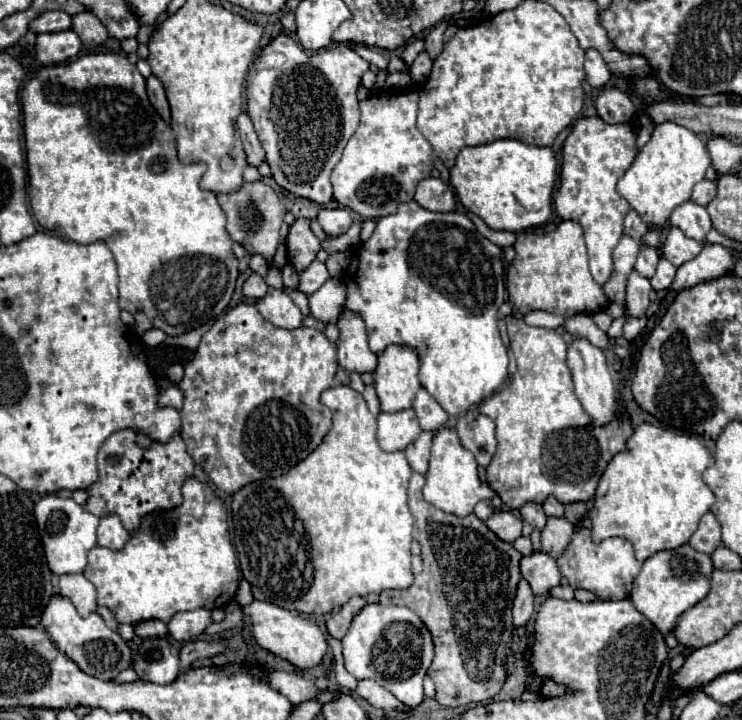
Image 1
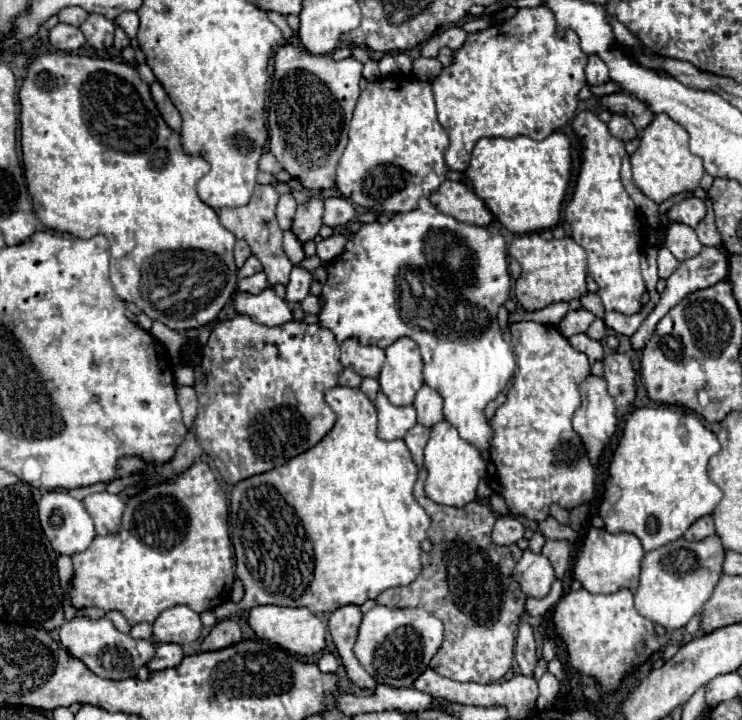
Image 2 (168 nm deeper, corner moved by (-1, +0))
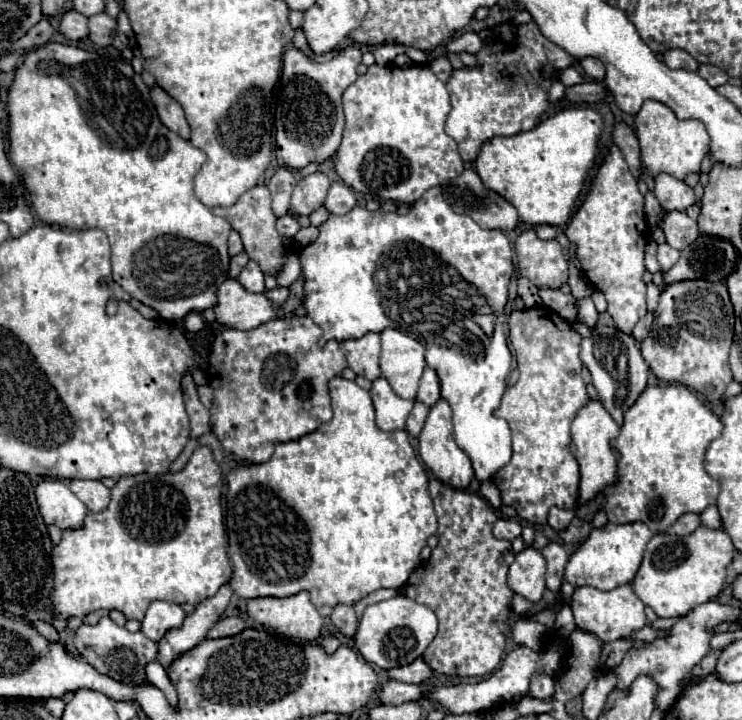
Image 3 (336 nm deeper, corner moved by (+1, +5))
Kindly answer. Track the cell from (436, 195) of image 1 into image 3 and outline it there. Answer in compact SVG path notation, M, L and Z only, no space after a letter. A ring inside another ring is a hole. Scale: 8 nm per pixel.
M466 169L462 175L442 183L442 193L446 197L446 203L460 215L470 215L482 229L500 229L500 231L510 231L520 225L518 211L514 205L510 205L504 197L498 193L486 189L474 169Z

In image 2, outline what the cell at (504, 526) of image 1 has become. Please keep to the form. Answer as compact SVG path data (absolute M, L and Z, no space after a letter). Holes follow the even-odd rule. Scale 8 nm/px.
M498 516L494 530L492 530L492 540L500 546L516 544L524 536L524 526L514 518L514 516Z

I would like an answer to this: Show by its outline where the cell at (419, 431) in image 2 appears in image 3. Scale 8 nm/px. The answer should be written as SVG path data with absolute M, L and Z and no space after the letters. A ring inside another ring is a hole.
M414 401L414 409L410 411L408 421L406 421L406 431L408 431L410 435L418 437L420 429L424 427L424 421L426 421L426 417L428 417L428 411L430 411L430 409L428 409L426 405L422 405L420 401Z

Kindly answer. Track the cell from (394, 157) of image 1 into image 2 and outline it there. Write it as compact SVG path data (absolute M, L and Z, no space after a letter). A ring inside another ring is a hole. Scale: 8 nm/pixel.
M396 76L396 78L382 78L378 82L370 82L354 108L354 116L350 122L350 140L348 146L338 162L336 168L336 186L344 198L350 202L368 208L376 214L396 214L414 210L420 196L430 196L440 182L446 180L446 164L444 164L444 150L448 146L448 136L444 128L438 124L432 86L430 82L416 80L414 76Z

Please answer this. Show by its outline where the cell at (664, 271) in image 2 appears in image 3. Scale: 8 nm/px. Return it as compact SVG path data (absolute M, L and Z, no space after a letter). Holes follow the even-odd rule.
M664 243L664 245L658 247L658 263L660 263L660 267L662 267L664 273L678 261L678 257L680 257L680 251L674 249L674 247L670 247L668 243Z

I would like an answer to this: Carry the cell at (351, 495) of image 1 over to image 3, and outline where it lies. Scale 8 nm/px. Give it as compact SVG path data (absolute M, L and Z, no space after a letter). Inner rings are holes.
M334 377L330 381L330 397L332 397L332 409L334 417L326 425L320 425L316 431L282 443L274 449L272 457L264 463L244 463L234 467L226 481L228 481L228 495L226 495L226 531L228 531L228 557L232 561L234 573L230 579L230 587L244 599L254 597L290 597L298 591L310 591L312 603L322 605L354 605L358 599L366 597L368 593L386 587L386 589L400 589L410 573L420 565L420 551L426 545L426 539L430 535L436 535L436 513L432 505L432 497L428 493L428 475L424 467L418 463L414 449L408 441L406 431L380 431L374 423L374 407L370 393L358 387L354 381L348 381L344 377Z

